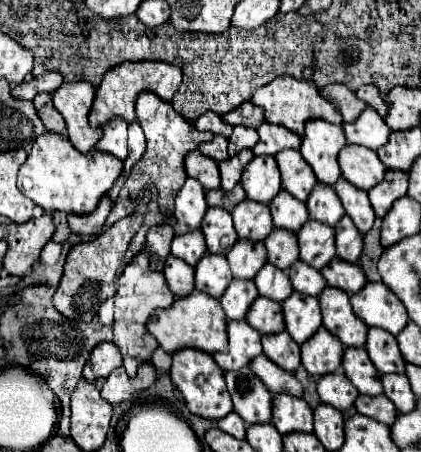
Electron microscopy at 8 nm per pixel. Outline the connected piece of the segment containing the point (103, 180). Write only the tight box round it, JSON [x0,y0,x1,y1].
[17,132,123,214]

